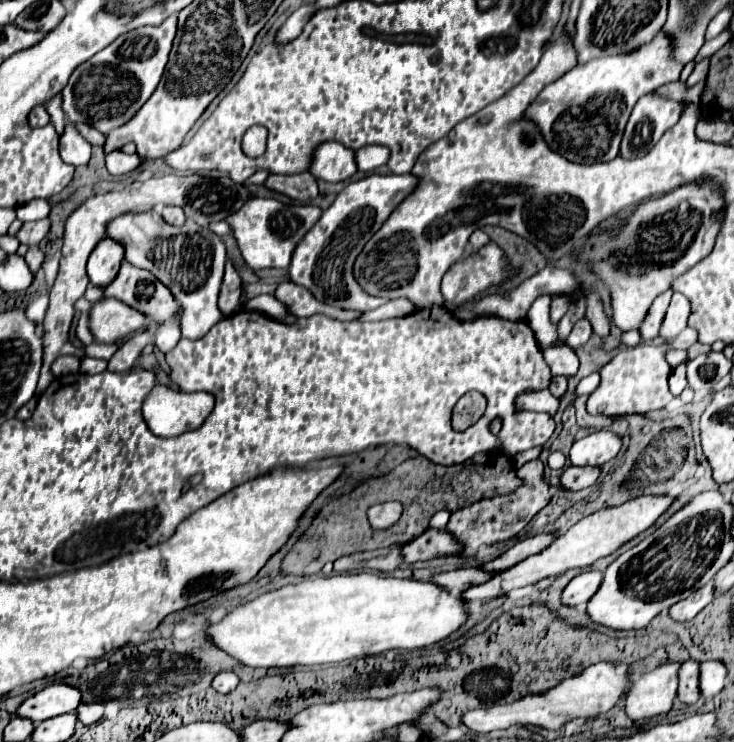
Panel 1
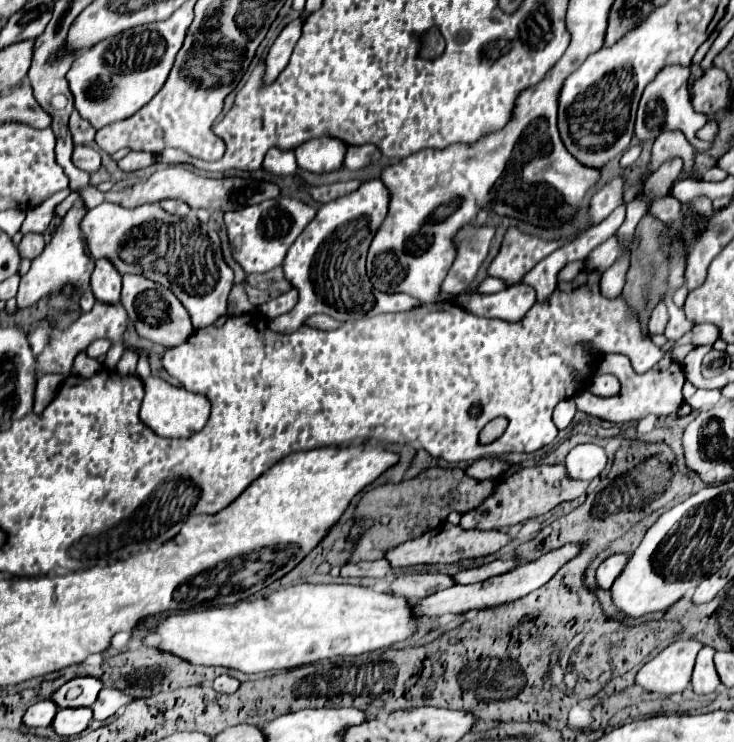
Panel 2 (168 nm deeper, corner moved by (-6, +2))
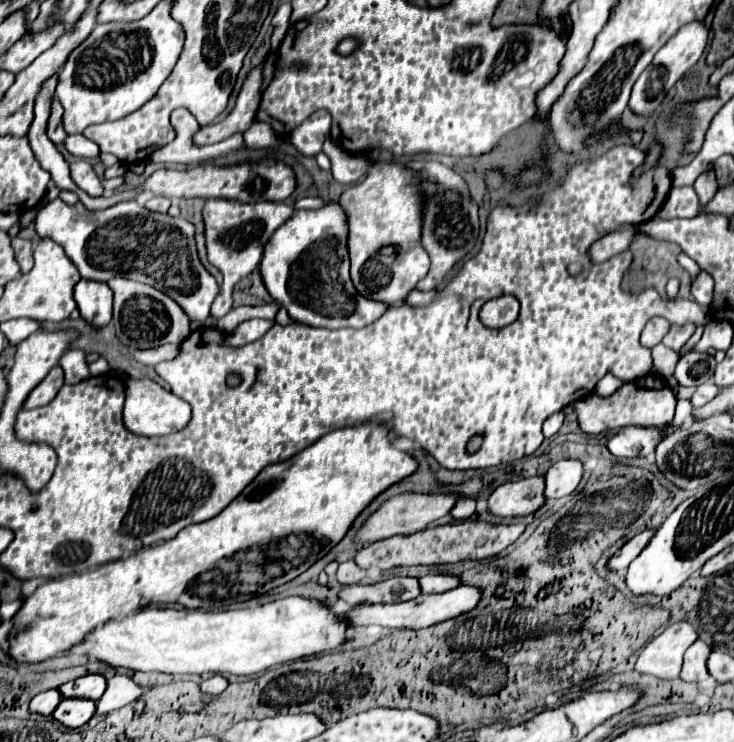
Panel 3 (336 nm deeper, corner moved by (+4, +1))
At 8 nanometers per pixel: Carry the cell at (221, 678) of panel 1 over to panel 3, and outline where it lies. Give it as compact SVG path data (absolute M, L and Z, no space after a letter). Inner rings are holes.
M215 674L215 676L201 682L201 690L207 692L207 694L221 694L227 688L227 684L229 682L221 674Z

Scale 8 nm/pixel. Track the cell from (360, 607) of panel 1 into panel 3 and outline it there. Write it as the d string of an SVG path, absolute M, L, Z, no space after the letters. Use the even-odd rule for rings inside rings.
M283 598L275 602L267 602L247 610L224 610L214 612L203 609L187 609L178 605L159 608L145 606L137 614L125 616L119 620L109 620L103 626L97 626L93 632L85 636L85 644L89 644L87 656L105 662L113 668L127 668L139 672L165 672L165 674L237 674L237 676L253 676L265 672L267 668L283 662L291 662L297 658L305 658L311 654L319 654L325 650L333 650L345 642L345 622L337 618L325 604L311 598Z

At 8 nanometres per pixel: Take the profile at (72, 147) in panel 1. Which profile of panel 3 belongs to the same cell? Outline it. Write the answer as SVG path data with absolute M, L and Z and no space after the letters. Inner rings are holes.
M73 162L71 164L71 178L73 182L83 190L87 192L89 196L103 196L103 186L101 186L101 180L97 178L97 174L93 172L93 166L87 164L87 162Z

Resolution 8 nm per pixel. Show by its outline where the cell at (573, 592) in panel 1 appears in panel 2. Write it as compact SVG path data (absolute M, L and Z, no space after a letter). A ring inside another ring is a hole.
M611 555L609 559L605 559L597 573L595 573L595 579L597 579L597 587L599 589L611 589L615 577L623 571L623 565L627 563L627 555Z

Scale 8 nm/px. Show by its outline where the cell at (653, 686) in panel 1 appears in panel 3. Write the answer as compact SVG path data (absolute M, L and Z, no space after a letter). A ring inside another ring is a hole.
M685 620L667 626L655 636L639 654L635 670L641 674L653 674L659 678L679 678L683 654L697 640L697 632Z

